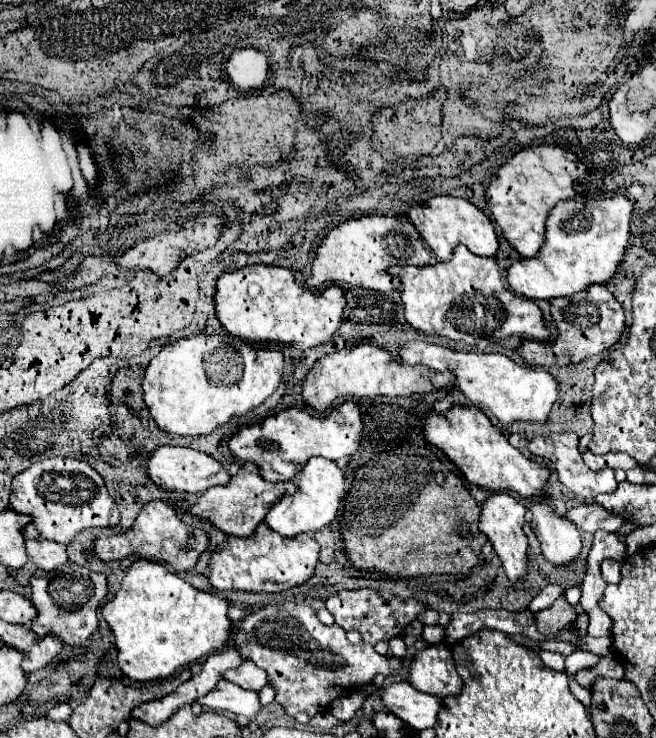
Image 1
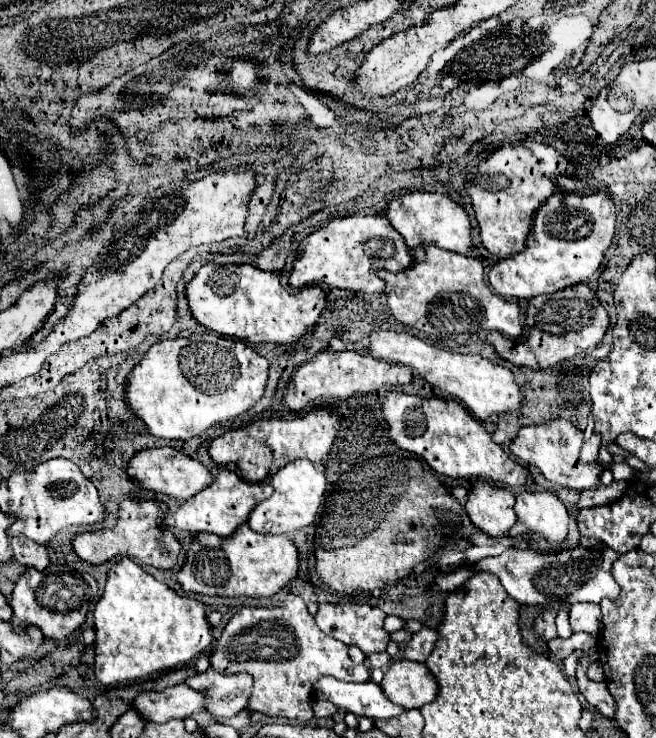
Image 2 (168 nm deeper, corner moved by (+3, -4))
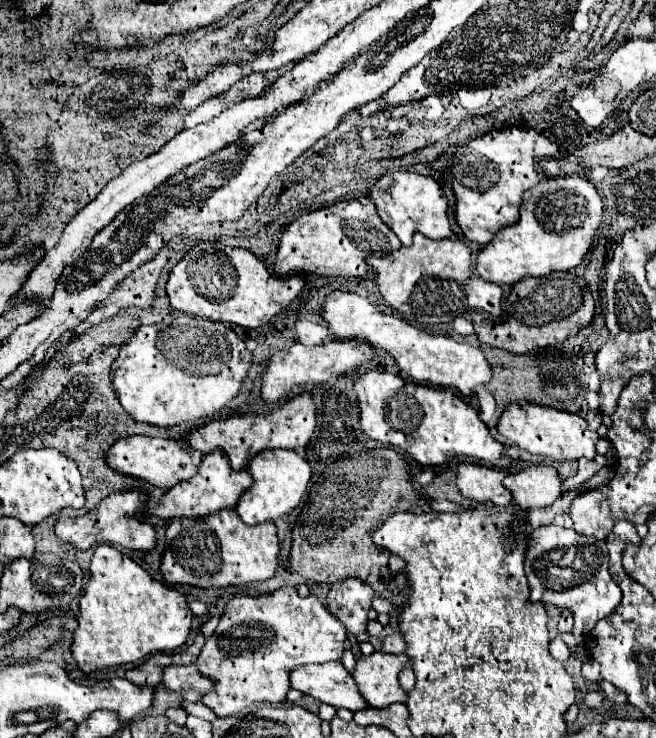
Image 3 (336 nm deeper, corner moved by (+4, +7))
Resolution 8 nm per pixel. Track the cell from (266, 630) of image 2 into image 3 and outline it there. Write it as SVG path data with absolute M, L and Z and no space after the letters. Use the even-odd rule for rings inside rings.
M281 587L269 595L249 597L249 595L235 595L215 629L215 633L205 641L195 667L203 677L209 677L215 687L203 695L201 703L209 707L217 717L227 717L237 711L247 709L253 703L273 703L279 705L285 701L289 691L289 673L291 669L307 663L325 663L325 661L339 661L345 647L345 627L339 619L331 617L327 607L315 597L299 597L295 587Z

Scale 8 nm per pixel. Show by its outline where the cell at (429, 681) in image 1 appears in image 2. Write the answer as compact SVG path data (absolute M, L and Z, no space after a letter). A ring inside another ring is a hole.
M404 658L390 666L380 686L394 704L404 706L406 710L422 708L438 696L438 682L428 666L424 662Z

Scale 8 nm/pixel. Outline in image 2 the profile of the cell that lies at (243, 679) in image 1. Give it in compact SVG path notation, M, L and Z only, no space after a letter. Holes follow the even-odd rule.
M208 668L202 674L196 674L186 680L186 684L208 696L208 712L220 718L230 718L238 710L246 708L252 694L252 676L238 672L224 676L214 668Z

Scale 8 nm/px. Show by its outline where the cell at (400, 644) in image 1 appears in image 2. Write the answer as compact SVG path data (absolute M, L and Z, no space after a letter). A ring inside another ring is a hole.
M386 651L370 654L368 658L371 666L378 666L383 670L383 672L386 672L391 666L392 658Z

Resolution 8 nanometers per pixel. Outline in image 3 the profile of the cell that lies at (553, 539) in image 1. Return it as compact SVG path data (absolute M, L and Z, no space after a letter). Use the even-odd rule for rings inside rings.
M531 465L507 475L503 485L513 493L513 501L525 509L547 507L561 497L561 479L551 465Z

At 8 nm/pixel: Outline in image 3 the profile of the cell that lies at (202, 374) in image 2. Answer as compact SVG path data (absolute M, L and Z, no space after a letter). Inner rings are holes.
M179 311L169 317L171 323L137 327L111 363L111 387L123 409L135 421L159 427L211 417L239 393L253 361L231 327Z

